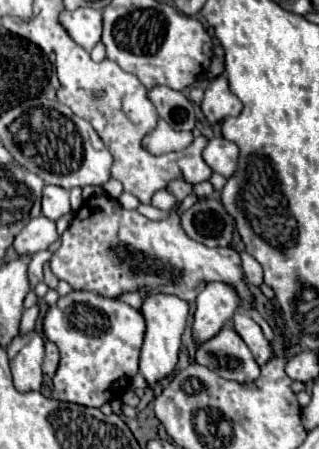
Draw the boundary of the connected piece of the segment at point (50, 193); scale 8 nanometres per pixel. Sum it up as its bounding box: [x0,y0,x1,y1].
[42,186,70,222]

